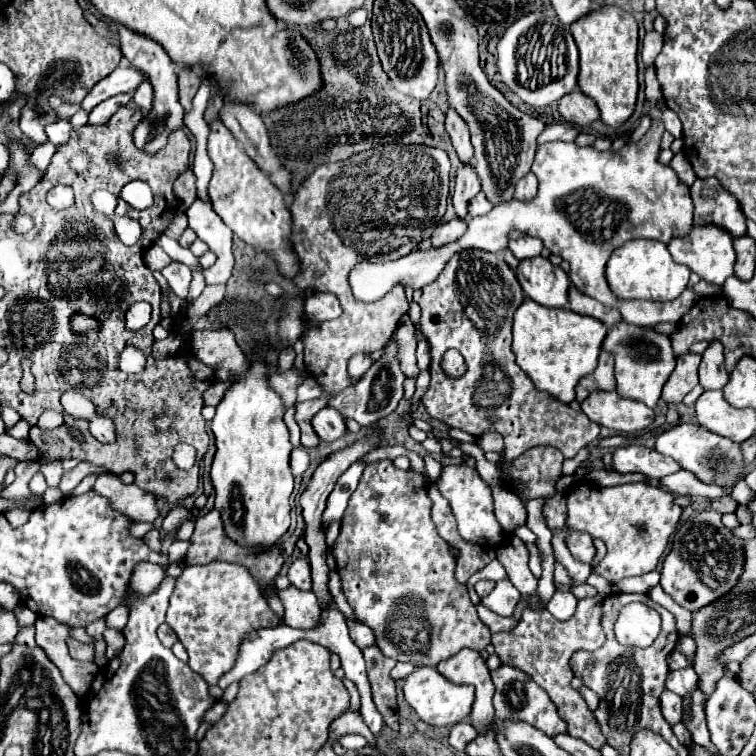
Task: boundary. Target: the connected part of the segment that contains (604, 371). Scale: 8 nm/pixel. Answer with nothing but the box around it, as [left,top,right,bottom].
[577,352,615,402]

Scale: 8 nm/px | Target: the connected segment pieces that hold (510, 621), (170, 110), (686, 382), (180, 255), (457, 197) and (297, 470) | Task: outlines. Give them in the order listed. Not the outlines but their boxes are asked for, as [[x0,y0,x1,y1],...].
[[477,604,517,634],[119,26,185,156],[663,354,701,404],[154,234,202,271],[453,166,481,220],[291,448,309,476]]

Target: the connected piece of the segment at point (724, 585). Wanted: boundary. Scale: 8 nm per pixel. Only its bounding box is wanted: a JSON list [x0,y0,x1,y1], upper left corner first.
[659,510,743,612]

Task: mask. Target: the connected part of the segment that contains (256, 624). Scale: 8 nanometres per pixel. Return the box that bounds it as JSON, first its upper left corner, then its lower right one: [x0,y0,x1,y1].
[167,562,279,684]

